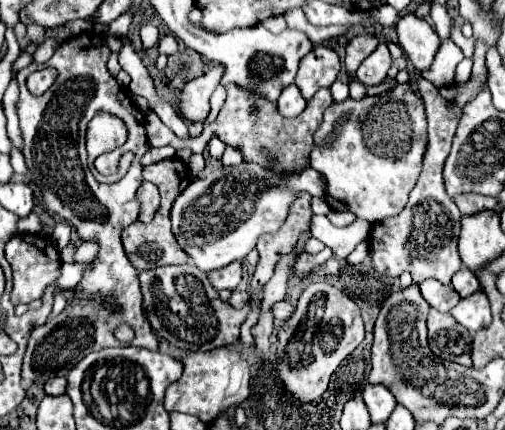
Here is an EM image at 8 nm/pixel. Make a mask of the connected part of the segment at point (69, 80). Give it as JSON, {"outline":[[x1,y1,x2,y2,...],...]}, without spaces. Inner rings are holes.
{"outline":[[83,33,83,35,77,35,77,37,71,37,67,41,63,41,53,57,49,61,45,61,43,65,29,65,19,71,17,75,17,81,19,81,19,101,17,101,17,115,19,115,19,121,21,121,21,135,23,135,23,155,25,155,25,163,27,163,27,169,33,177,33,185,41,191,41,197,43,197,43,203,47,207,49,213,61,217,63,221,67,221,77,237,81,241,97,241,99,243,99,253,97,257,89,263,91,267,83,273,83,279,79,281,77,287,73,287,73,301,67,305,67,307,79,307,79,309,67,309,57,315,57,317,49,317,45,325,39,325,31,331,29,335,29,345,27,345,27,351,25,351,25,357,23,357,23,371,21,371,21,377,23,381,29,385,29,383,45,383,47,379,51,377,65,377,73,365,77,365,85,355,89,355,91,351,101,351,101,349,107,349,107,347,119,347,123,343,119,343,113,335,113,329,119,325,119,323,129,323,133,329,135,329,135,339,131,341,133,347,143,347,143,349,149,349,149,351,159,351,159,341,157,337,153,335,151,327,147,325,147,319,141,311,141,291,139,291,139,281,137,281,137,269,129,263,125,251,123,251,123,245,121,245,121,231,125,227,129,227,131,223,137,221,139,217,139,211,141,211,141,201,137,199,137,189,141,187,143,183,143,177,141,177,141,157,149,151,147,147,147,135,145,135,145,119,141,115,141,111,133,105,131,97,119,87,119,83,115,81,115,77,107,71,107,59,111,55,111,49,103,43,103,35,97,35,97,33],[43,67,55,67,59,71,57,79,55,79,55,85,43,93,41,97,35,97,29,93,25,81,27,77,37,69,43,69],[97,111,107,111,111,115,117,115,119,119,123,119,123,123,127,125,129,129,129,139,127,139,127,149,115,149,115,151,109,151,105,155,99,157,99,171,103,175,113,175,117,173,117,167,119,167,119,159,125,151,133,151,135,153,135,159,133,159,133,165,131,169,127,171,127,175,123,177,123,181,117,181,113,185,103,185,103,183,97,183,93,173,89,171,87,167,87,151,85,151,85,129,87,129,87,121,93,119,93,115],[103,299,111,299,115,301,115,305,119,305,119,313,111,313,107,311,101,301]]}

